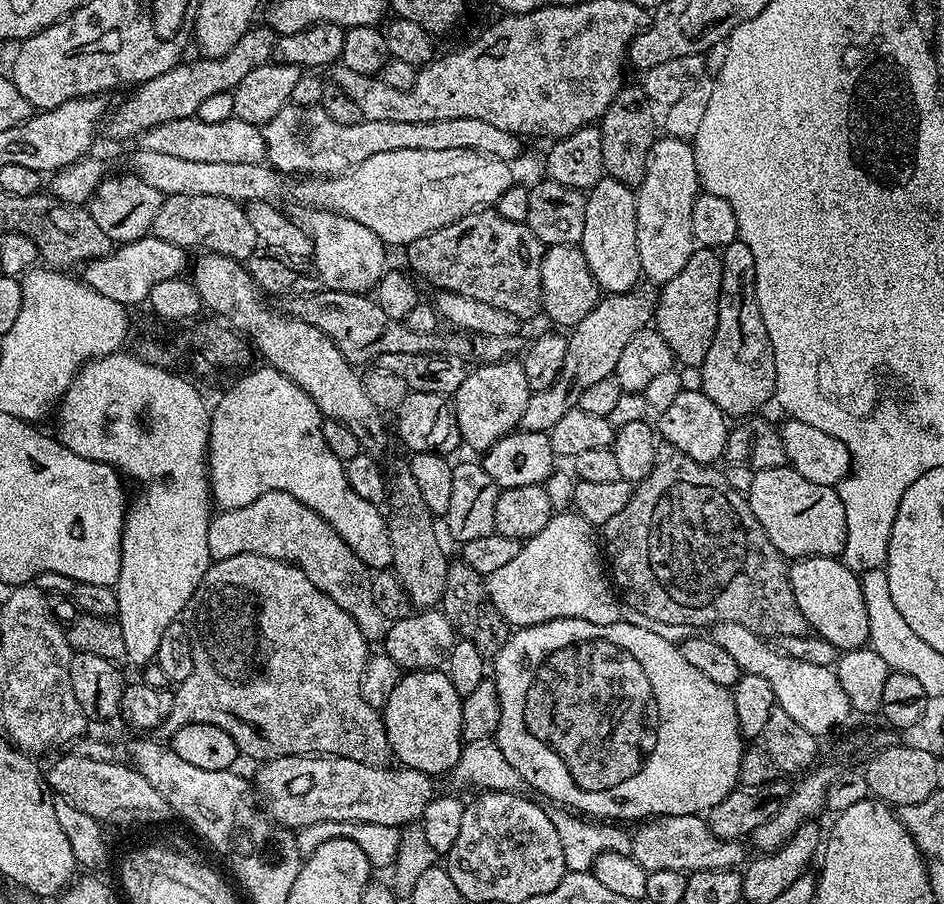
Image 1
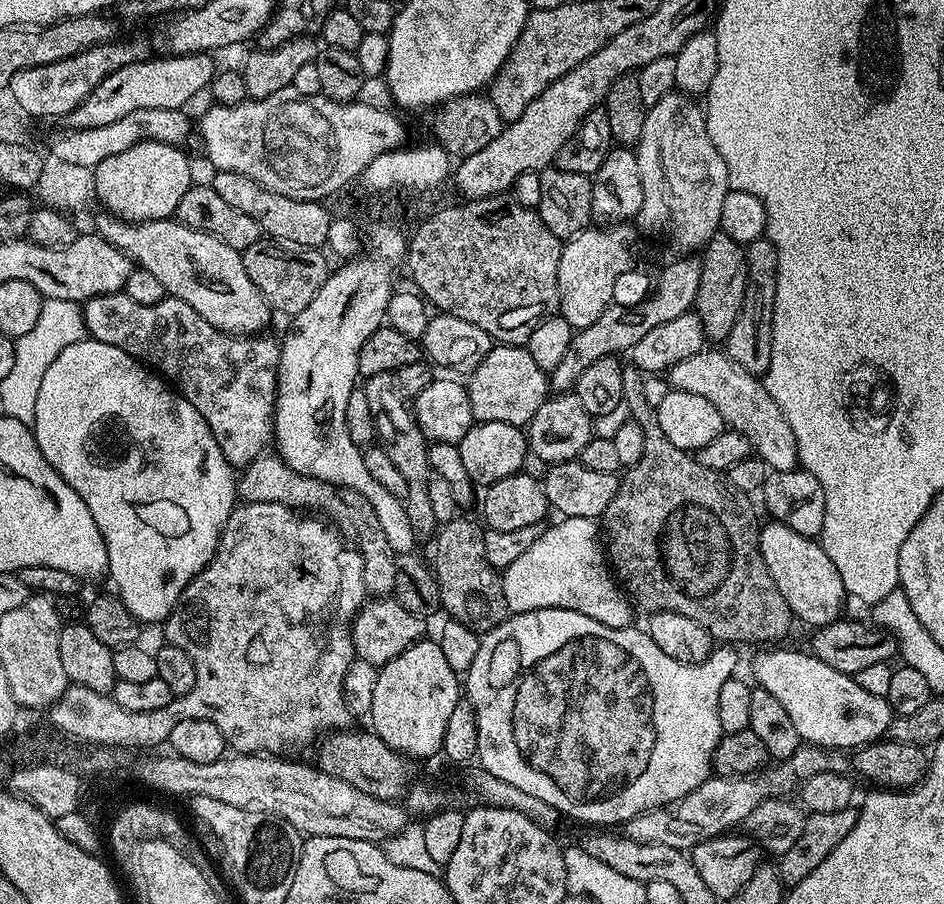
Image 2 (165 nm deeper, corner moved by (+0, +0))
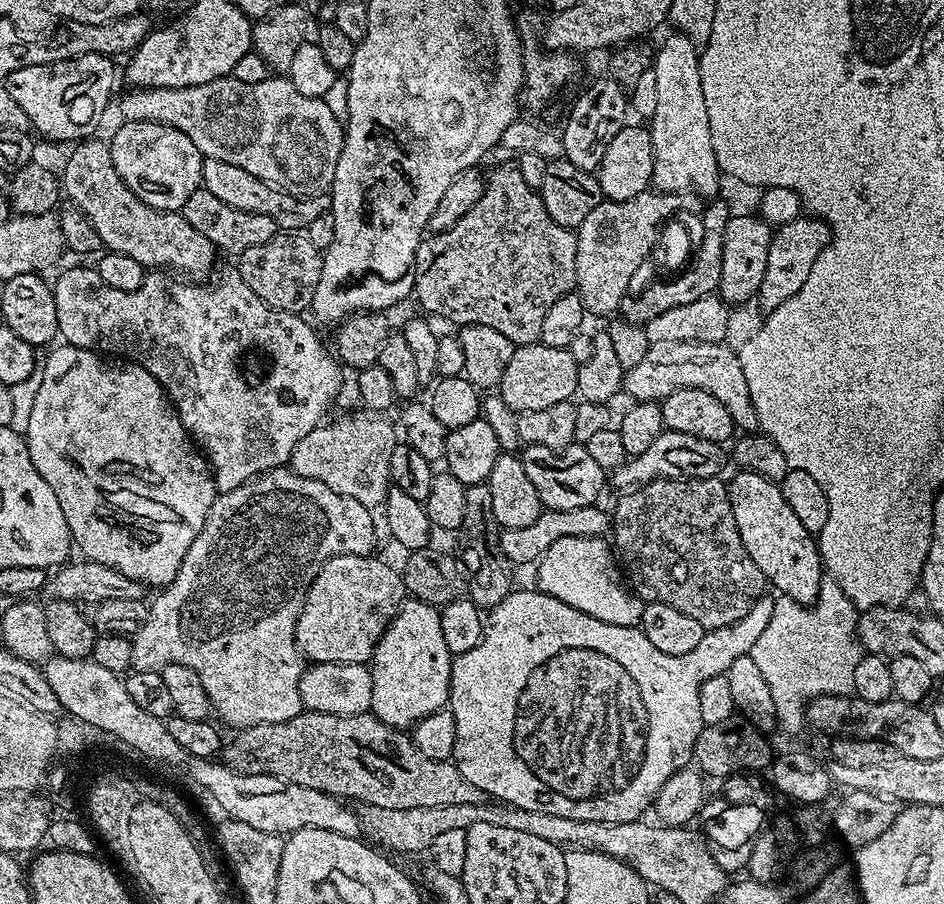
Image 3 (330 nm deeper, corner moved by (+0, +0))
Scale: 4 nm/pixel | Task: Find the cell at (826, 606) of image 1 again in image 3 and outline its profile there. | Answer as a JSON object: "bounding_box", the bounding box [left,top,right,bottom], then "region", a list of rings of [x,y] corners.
{"bounding_box":[727,470,822,605],"region":[[[740,470],[735,474],[733,480],[727,481],[728,497],[746,554],[754,558],[754,566],[758,566],[765,581],[771,587],[773,584],[780,596],[789,596],[799,604],[812,605],[822,583],[820,549],[813,533],[798,522],[794,510],[790,510],[786,498],[782,498],[779,483],[758,473]]]}

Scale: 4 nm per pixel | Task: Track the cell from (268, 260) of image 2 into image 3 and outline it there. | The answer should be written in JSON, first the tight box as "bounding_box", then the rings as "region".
{"bounding_box":[238,230,322,314],"region":[[[300,230],[277,231],[270,242],[261,242],[259,246],[250,246],[250,250],[239,253],[240,272],[238,278],[262,298],[271,308],[283,312],[304,314],[312,307],[314,290],[318,287],[318,278],[322,278],[321,249],[310,242],[310,238]]]}

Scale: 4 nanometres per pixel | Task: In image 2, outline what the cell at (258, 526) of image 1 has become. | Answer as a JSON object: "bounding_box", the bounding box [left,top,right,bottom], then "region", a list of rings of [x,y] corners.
{"bounding_box":[236,454,398,598],"region":[[[262,454],[256,460],[251,460],[241,471],[244,473],[239,473],[236,481],[239,499],[250,504],[254,502],[278,502],[285,504],[288,508],[311,510],[313,513],[323,514],[333,525],[338,526],[339,531],[349,541],[356,540],[352,542],[364,556],[365,589],[376,598],[391,593],[396,587],[398,554],[390,546],[390,538],[386,538],[381,524],[378,523],[378,514],[374,510],[374,506],[370,506],[370,502],[354,490],[324,482],[318,478],[310,478],[306,474],[300,474],[278,454],[268,455]]]}

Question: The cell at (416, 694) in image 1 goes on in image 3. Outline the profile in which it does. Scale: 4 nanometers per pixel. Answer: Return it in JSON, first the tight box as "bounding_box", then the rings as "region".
{"bounding_box":[370,599,453,730],"region":[[[405,599],[404,603],[400,605],[398,614],[382,634],[370,661],[372,681],[374,682],[374,698],[370,709],[372,715],[377,716],[392,728],[408,730],[422,718],[445,707],[448,702],[453,659],[452,652],[446,650],[446,642],[442,639],[440,608],[421,600]]]}

